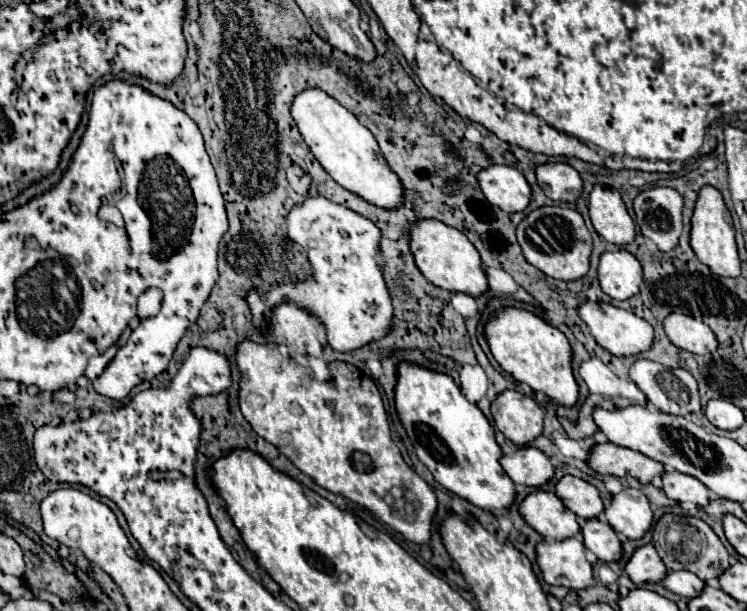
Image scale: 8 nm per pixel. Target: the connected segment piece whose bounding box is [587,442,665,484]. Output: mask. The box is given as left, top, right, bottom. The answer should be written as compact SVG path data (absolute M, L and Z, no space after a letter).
M611 442L595 444L587 462L599 474L609 474L617 478L633 476L641 484L651 484L655 476L661 476L665 472L661 462L643 456L641 452L615 446Z

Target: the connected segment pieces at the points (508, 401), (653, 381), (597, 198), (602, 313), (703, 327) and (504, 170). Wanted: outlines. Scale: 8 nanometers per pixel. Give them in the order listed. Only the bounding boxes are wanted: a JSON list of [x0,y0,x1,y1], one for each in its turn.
[[491,390,543,446],[631,360,701,414],[589,186,635,246],[579,302,653,356],[663,314,717,354],[477,164,531,214]]

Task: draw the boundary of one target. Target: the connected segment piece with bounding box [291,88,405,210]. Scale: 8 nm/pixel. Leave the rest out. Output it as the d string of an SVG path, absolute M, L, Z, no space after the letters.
M319 88L305 90L295 96L291 114L309 150L337 184L361 196L369 204L385 210L397 210L405 204L403 184L383 158L375 136L365 126L361 126L359 120L337 100L333 100L325 92L319 92Z

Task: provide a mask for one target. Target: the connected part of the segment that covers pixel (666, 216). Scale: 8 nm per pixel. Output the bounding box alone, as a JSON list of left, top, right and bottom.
[633,186,683,252]

